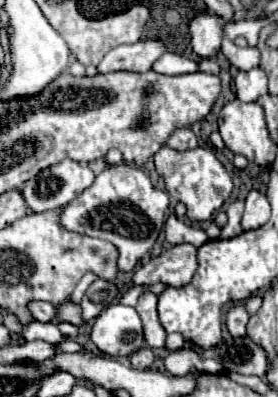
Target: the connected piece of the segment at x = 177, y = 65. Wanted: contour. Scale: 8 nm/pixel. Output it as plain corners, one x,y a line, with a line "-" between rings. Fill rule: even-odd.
165,52
161,58
155,60
153,70
159,74
169,74
169,76
189,74
189,72
197,72
197,62
187,60
179,54
173,54
173,52

